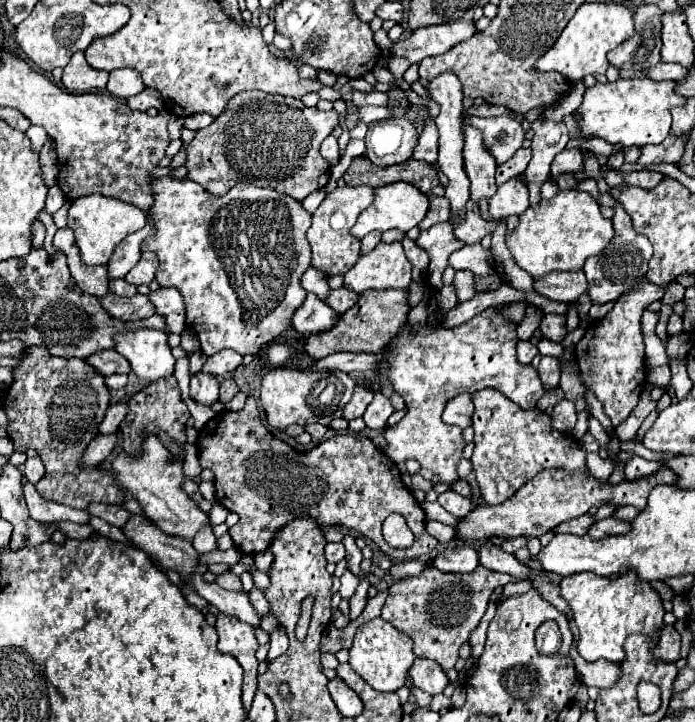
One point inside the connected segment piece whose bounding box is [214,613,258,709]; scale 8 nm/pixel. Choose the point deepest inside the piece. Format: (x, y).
(236, 637)

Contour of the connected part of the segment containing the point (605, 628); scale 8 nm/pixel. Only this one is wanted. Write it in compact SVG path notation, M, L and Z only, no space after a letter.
M626 571L626 575L616 577L598 577L594 573L570 575L560 581L560 595L568 601L574 613L580 633L578 653L584 661L606 659L620 663L624 659L624 639L634 633L650 635L654 641L660 639L658 629L662 627L664 617L662 599L650 583L642 583L634 571Z

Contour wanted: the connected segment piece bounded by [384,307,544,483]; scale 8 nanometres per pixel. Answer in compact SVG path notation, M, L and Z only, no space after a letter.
M488 307L482 315L454 329L446 329L444 325L430 327L430 323L410 327L406 323L400 335L386 345L388 381L408 407L404 419L384 431L388 443L384 453L394 463L416 459L424 469L440 475L440 481L454 483L458 481L456 465L466 443L462 439L462 429L441 419L448 399L454 399L458 393L474 393L490 387L522 409L532 409L544 395L544 387L534 367L522 365L516 359L516 323L506 323L502 315L490 315L490 311L494 311L494 307Z

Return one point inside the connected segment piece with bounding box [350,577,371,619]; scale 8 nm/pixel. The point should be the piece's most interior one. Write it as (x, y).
(359, 600)

